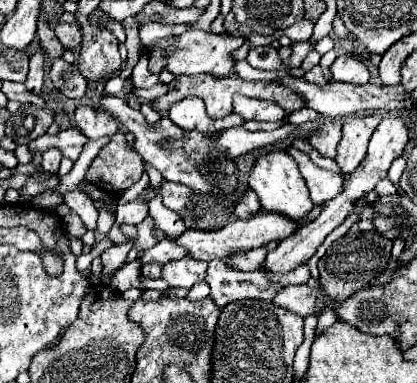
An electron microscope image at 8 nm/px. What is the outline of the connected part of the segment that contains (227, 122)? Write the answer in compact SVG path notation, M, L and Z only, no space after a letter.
M183 98L181 102L175 102L169 108L169 118L183 130L199 130L199 132L217 132L233 126L243 126L245 122L239 118L239 114L229 114L219 120L209 118L201 98Z

